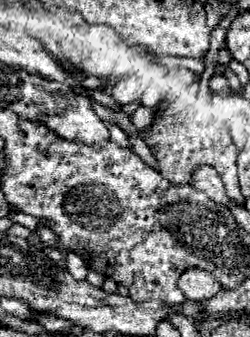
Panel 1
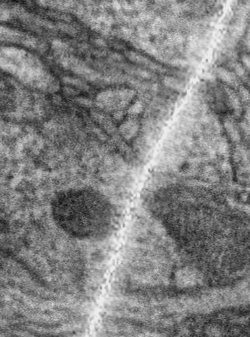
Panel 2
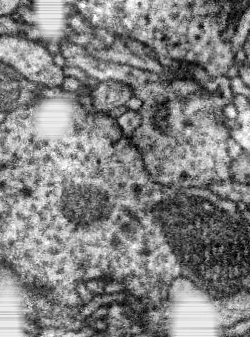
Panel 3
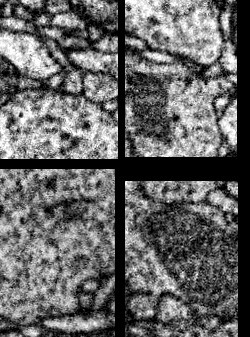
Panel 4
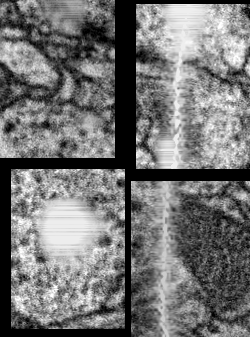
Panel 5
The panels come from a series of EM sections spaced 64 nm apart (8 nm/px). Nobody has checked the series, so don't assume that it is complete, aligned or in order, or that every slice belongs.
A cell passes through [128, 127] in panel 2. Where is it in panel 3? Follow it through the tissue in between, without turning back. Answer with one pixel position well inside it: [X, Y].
[129, 122]

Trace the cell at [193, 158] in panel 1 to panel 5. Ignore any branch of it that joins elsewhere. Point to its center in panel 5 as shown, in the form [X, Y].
[195, 121]

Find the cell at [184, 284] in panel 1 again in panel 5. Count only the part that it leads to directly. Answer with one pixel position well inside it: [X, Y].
[193, 313]

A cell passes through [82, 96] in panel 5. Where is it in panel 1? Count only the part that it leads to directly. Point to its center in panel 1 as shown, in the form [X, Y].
[126, 91]

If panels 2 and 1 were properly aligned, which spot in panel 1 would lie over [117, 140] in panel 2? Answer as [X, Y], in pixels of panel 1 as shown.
[127, 134]

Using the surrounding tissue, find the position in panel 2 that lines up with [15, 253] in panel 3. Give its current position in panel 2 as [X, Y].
[12, 262]

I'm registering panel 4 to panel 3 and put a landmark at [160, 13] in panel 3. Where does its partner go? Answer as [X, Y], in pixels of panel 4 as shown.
[146, 1]

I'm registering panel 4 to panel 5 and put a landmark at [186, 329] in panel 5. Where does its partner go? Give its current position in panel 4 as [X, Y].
[169, 336]

